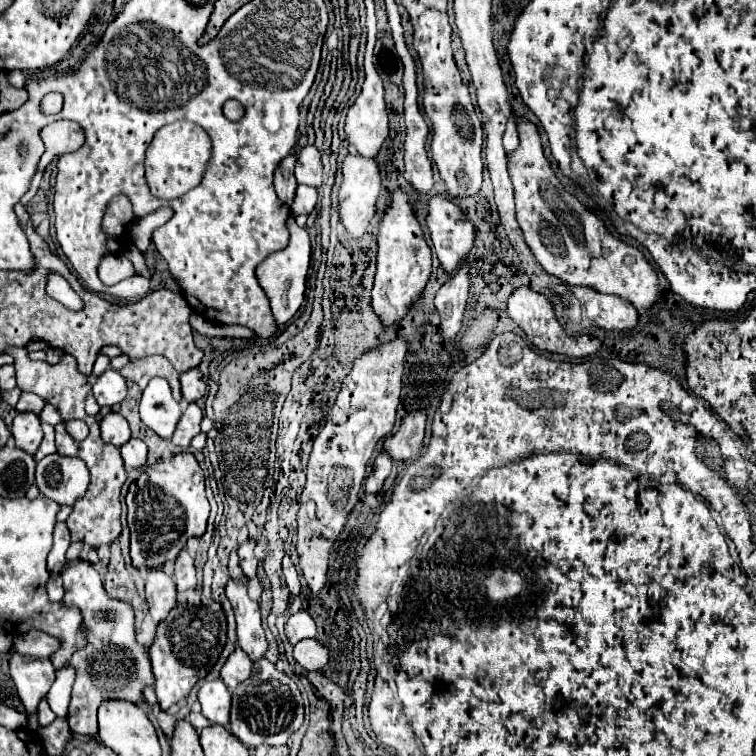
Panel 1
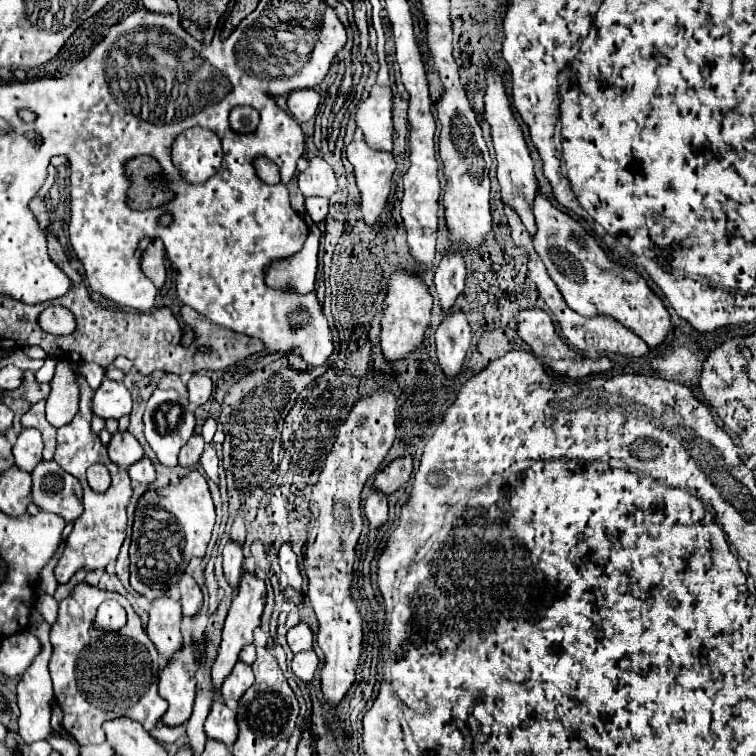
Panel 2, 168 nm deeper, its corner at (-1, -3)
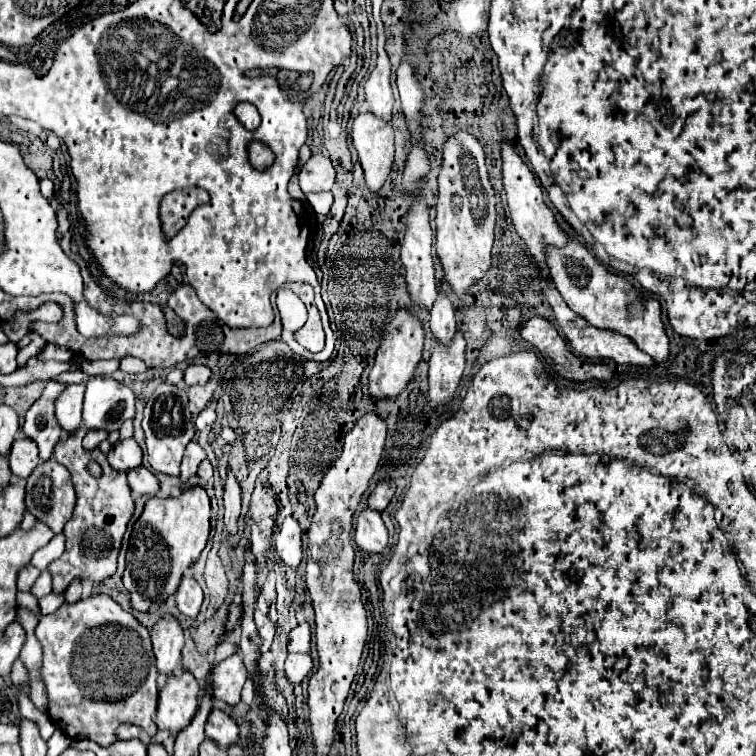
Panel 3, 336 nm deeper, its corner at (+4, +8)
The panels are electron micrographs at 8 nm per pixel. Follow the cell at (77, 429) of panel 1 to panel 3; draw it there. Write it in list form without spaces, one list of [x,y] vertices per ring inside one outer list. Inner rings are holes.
[[[67,384],[65,390],[55,398],[55,418],[65,432],[81,426],[81,404],[85,384]]]

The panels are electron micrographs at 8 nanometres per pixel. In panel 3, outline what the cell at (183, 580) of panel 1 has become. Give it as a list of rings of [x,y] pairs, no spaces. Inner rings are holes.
[[[185,574],[179,588],[177,588],[177,594],[175,594],[175,600],[177,600],[177,608],[181,614],[185,614],[185,618],[189,620],[195,620],[197,618],[197,612],[203,604],[203,590],[201,586],[197,584],[197,580],[191,576],[191,574]]]

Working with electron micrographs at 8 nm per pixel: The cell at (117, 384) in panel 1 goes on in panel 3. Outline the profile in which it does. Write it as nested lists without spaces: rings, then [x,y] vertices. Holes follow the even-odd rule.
[[[91,376],[83,400],[85,428],[103,428],[107,432],[135,416],[135,394],[129,386],[113,380],[111,376]]]

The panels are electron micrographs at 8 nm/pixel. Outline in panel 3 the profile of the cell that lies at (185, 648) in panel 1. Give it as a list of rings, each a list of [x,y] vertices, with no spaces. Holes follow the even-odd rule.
[[[189,670],[171,674],[159,688],[159,706],[155,724],[159,730],[179,732],[195,716],[199,700],[199,684]]]

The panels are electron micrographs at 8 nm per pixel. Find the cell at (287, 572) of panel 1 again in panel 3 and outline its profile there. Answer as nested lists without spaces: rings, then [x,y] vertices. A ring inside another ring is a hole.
[[[291,516],[285,518],[285,522],[275,538],[275,550],[285,566],[289,566],[289,568],[299,566],[299,562],[301,562],[301,528],[299,528],[297,520],[293,520]]]

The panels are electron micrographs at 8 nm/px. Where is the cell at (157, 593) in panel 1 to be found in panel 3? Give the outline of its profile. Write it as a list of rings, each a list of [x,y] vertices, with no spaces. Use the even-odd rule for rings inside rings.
[[[165,614],[149,630],[149,634],[157,658],[157,670],[163,674],[173,674],[175,670],[179,670],[183,650],[183,630],[179,620],[173,614]]]

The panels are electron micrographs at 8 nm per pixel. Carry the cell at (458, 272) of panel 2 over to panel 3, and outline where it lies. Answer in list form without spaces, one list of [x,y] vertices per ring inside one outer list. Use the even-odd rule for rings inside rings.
[[[437,292],[435,304],[431,308],[431,320],[429,326],[433,330],[433,338],[439,338],[441,342],[449,342],[455,334],[455,308],[445,292]]]

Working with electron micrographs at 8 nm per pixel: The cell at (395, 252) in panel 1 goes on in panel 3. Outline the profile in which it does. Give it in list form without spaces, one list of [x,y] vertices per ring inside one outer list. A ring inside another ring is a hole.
[[[397,308],[395,318],[389,322],[383,342],[377,348],[375,354],[375,366],[371,368],[369,374],[369,390],[373,398],[387,398],[387,396],[397,396],[407,382],[413,378],[413,370],[417,368],[421,360],[421,350],[423,350],[423,340],[425,340],[425,330],[421,318],[417,318],[411,310],[407,308]]]

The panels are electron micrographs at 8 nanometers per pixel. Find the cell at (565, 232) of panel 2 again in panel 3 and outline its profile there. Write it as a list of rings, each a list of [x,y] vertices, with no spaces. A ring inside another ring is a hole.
[[[567,238],[563,246],[545,248],[551,278],[567,302],[567,306],[597,328],[607,328],[629,336],[643,352],[663,362],[669,356],[669,338],[661,320],[661,304],[657,298],[645,298],[625,276],[613,274],[603,266],[577,238]]]

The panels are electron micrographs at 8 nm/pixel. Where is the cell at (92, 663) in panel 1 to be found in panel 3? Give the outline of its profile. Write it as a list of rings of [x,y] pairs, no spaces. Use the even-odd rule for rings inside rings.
[[[93,594],[75,604],[63,604],[53,614],[41,616],[35,634],[43,646],[41,678],[47,686],[49,718],[71,740],[87,738],[107,746],[115,740],[115,730],[121,722],[137,724],[149,736],[157,732],[157,724],[153,722],[157,708],[157,668],[153,664],[149,630],[131,612],[125,612],[107,594]]]

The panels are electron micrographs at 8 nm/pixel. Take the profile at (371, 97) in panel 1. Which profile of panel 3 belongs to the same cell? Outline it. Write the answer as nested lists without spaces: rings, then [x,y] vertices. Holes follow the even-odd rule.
[[[381,30],[379,34],[379,44],[377,44],[377,66],[371,72],[371,76],[365,82],[365,102],[369,106],[369,112],[373,112],[375,116],[379,116],[381,120],[391,120],[393,116],[393,92],[391,92],[391,84],[389,84],[389,76],[391,76],[391,64],[389,58],[383,50],[385,44],[385,32]]]

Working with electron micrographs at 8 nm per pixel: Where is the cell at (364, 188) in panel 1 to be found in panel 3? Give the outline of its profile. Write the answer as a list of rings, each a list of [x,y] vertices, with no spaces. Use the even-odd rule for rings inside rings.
[[[365,112],[351,126],[353,146],[363,166],[365,184],[371,192],[379,192],[393,166],[393,128],[389,122]]]

